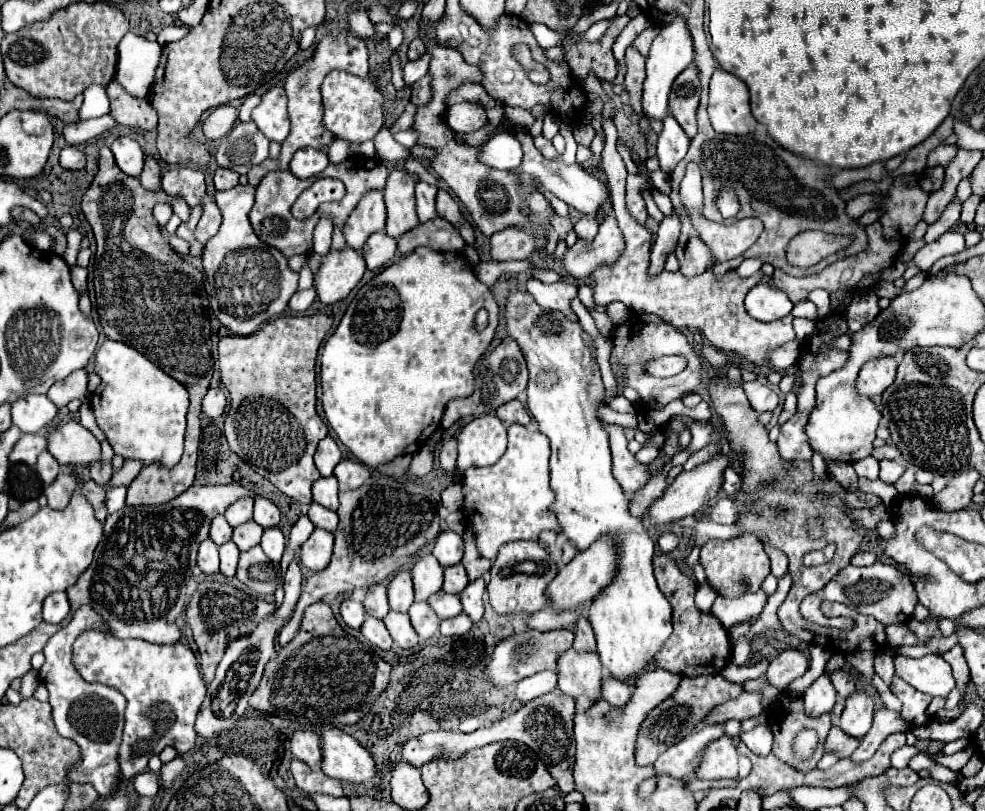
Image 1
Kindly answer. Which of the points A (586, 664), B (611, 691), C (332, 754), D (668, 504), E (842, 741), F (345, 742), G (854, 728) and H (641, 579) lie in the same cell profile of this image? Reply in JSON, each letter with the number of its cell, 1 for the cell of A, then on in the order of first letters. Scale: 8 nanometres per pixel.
{"A":1,"B":2,"C":3,"D":4,"E":5,"F":3,"G":6,"H":7}

